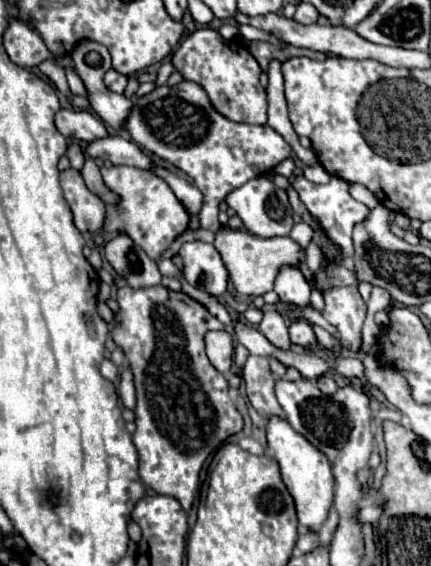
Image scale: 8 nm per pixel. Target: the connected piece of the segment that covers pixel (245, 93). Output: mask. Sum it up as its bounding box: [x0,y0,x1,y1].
[171,28,267,124]

